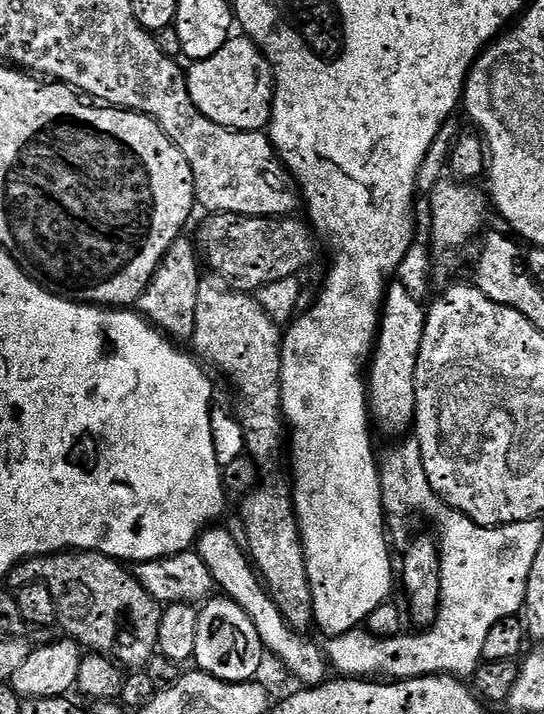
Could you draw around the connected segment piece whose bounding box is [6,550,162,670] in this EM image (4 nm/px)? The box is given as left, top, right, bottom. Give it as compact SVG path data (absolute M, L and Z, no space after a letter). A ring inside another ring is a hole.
M69 550L59 554L53 554L51 556L36 556L34 559L24 560L18 566L12 568L11 574L8 576L6 584L9 589L15 590L21 588L24 585L43 583L50 590L57 602L57 617L60 621L60 626L63 626L65 632L63 632L69 639L73 639L81 647L87 649L89 653L99 654L101 656L108 656L112 660L116 661L124 670L144 670L149 666L148 663L152 660L152 655L157 655L158 649L156 643L158 642L158 628L162 622L162 605L154 599L150 594L146 594L146 590L143 586L136 581L135 575L131 571L128 572L123 563L119 560L113 560L110 556L103 556L100 552L77 552L75 550Z

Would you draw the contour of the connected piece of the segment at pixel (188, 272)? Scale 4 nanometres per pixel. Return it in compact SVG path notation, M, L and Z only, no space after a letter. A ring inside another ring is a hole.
M181 234L166 250L158 270L154 270L154 278L146 286L146 290L140 295L138 311L153 328L160 329L165 336L173 341L191 341L194 334L194 313L198 307L198 290L202 283L200 277L202 260L198 255L195 243L187 240L187 235Z

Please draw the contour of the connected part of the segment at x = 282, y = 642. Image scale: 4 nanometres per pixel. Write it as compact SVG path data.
M220 526L205 528L194 545L194 551L200 555L202 562L206 562L206 570L210 570L216 588L224 591L221 593L239 608L246 610L246 618L254 622L254 630L258 630L258 638L265 649L271 655L273 652L301 680L301 685L315 686L325 683L330 676L330 661L325 649L321 645L319 648L314 641L307 640L309 637L305 633L296 632L288 625L286 618L282 618L282 610L274 606L274 598L260 579L260 573L245 545L239 539L236 541L226 529L216 527Z

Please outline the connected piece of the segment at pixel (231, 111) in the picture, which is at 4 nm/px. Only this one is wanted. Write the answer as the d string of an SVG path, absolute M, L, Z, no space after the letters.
M236 34L228 39L216 54L210 58L197 60L187 69L188 89L194 106L210 122L223 128L232 128L235 132L264 132L269 127L272 118L272 94L274 81L272 79L272 65L268 63L260 47L253 40L243 34Z

